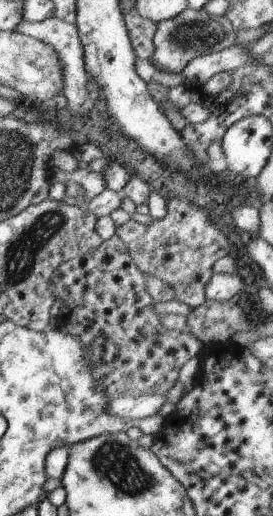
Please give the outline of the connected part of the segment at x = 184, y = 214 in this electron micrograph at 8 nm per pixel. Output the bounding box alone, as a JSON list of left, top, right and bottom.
[115,197,229,307]

